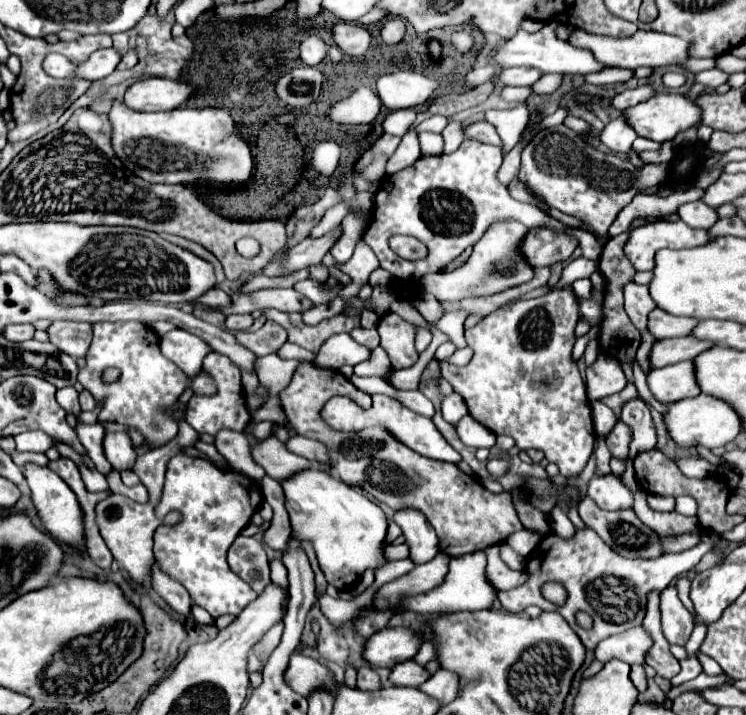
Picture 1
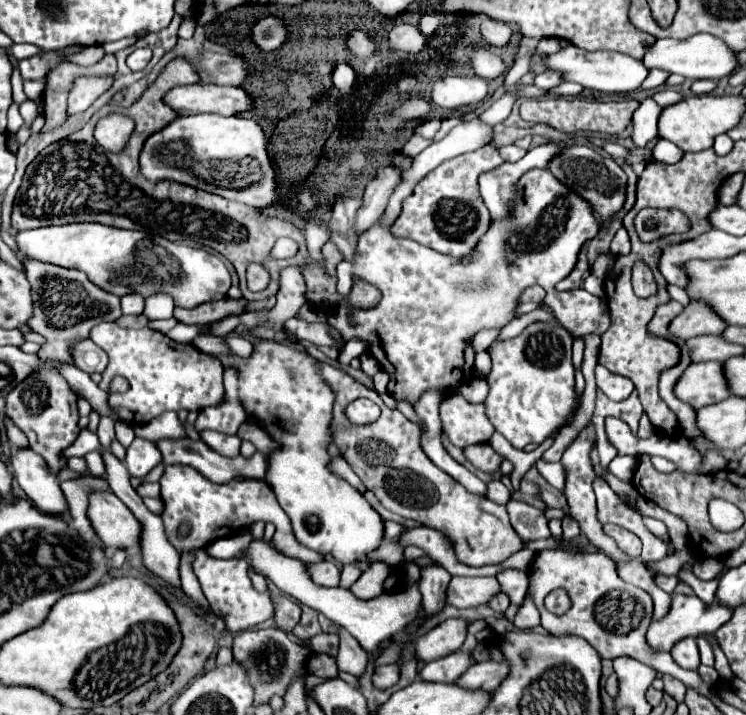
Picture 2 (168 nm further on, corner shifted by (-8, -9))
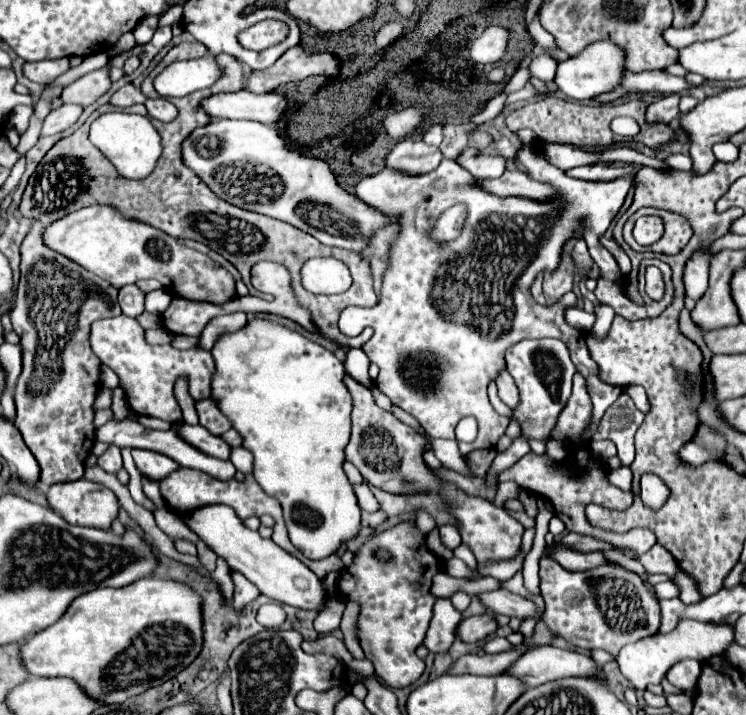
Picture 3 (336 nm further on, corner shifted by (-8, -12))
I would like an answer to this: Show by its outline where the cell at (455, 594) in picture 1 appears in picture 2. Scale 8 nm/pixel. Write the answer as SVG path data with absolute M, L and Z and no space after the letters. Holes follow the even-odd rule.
M254 539L250 541L250 545L244 549L242 553L244 559L248 559L248 565L254 573L262 575L264 579L272 581L284 595L296 599L298 603L310 607L310 609L316 609L318 613L322 613L326 619L330 619L332 623L344 627L352 637L356 637L356 641L362 645L362 649L366 653L374 653L374 649L394 637L396 633L400 633L410 621L416 619L416 615L424 613L422 611L422 603L420 603L420 591L414 585L410 585L408 589L404 589L402 593L382 593L374 599L368 599L368 601L362 601L358 597L354 597L348 589L328 589L328 587L322 587L322 585L316 585L306 569L306 565L298 559L290 559L282 553L278 553L276 549L272 549L264 539Z

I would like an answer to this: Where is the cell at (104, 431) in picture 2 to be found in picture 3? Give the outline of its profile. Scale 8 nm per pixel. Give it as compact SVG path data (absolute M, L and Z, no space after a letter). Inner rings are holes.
M110 444L108 450L98 458L98 466L110 474L116 474L122 468L122 458L120 458L120 448Z

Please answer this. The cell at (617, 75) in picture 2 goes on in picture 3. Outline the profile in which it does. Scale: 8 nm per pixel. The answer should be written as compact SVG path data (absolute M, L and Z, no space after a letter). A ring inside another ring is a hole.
M626 70L620 84L616 88L622 88L626 92L662 92L662 94L680 94L690 84L684 78L676 78L666 74L664 70L652 70L652 72L630 72Z

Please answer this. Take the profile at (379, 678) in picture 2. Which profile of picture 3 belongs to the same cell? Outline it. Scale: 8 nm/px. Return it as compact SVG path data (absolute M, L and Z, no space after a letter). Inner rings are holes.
M402 522L386 532L376 532L374 538L358 550L352 566L340 572L340 594L360 604L360 646L366 658L374 662L378 680L388 688L410 686L424 672L424 660L420 660L414 650L422 644L432 618L432 604L436 600L436 596L430 594L432 576L442 570L444 564L426 548L426 538L414 528L414 522ZM378 550L388 552L388 562L376 556Z

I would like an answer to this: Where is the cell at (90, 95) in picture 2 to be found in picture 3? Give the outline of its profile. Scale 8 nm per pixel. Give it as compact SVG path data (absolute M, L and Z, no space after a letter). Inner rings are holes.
M62 104L60 108L56 108L54 112L50 112L46 116L44 126L42 126L42 134L48 136L48 134L58 134L62 130L68 130L72 124L78 122L82 110L84 108L80 104Z

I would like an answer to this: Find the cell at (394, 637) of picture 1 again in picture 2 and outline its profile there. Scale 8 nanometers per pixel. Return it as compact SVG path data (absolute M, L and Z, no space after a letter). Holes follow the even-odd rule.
M464 619L442 621L434 629L430 629L426 635L414 639L418 661L430 663L446 657L448 653L456 653L466 639L466 631L468 631L468 621Z

